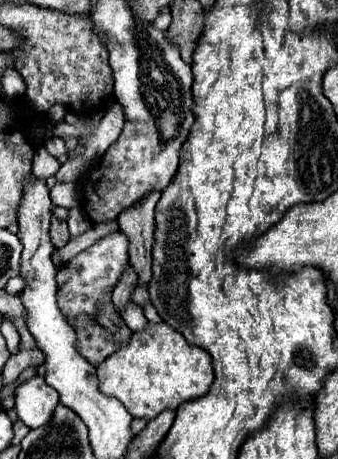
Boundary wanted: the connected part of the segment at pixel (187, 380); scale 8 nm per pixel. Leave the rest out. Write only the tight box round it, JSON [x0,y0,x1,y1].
[97,322,213,420]

